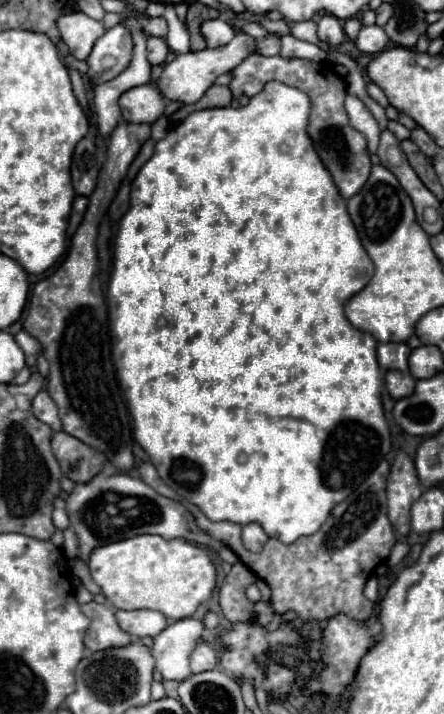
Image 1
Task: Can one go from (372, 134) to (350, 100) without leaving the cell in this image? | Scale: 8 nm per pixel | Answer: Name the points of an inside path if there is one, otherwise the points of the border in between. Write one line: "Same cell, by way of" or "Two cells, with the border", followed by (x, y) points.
Same cell, by way of (362, 125)

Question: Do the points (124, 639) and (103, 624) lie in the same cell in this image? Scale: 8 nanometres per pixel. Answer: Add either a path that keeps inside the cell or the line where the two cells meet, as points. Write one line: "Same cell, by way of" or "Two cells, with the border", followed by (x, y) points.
Same cell, by way of (119, 638)

